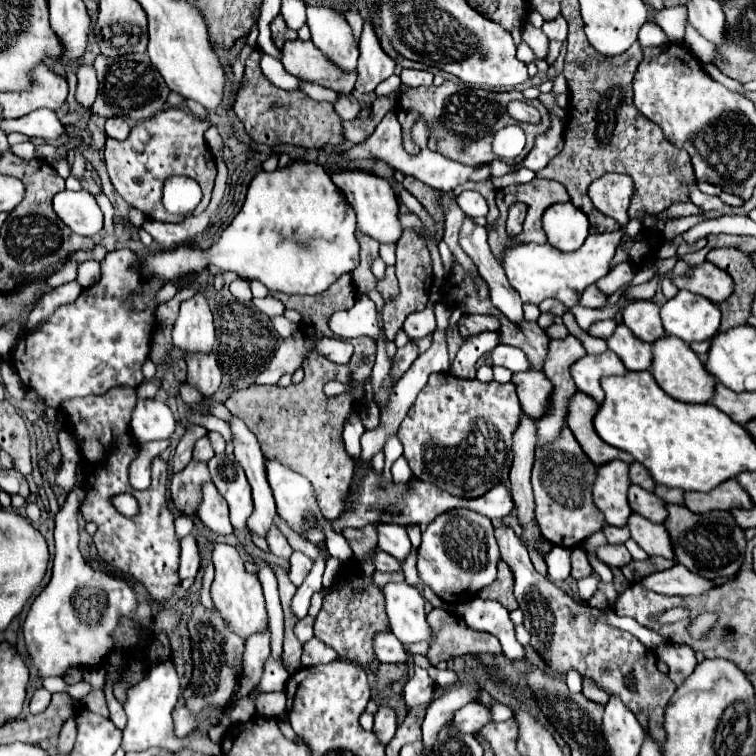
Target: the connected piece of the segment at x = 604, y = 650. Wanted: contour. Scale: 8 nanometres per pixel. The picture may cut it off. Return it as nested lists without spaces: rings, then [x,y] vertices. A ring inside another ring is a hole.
[[[496,526],[496,540],[500,544],[500,558],[510,566],[514,574],[514,596],[526,616],[524,626],[532,634],[530,646],[544,658],[548,670],[560,678],[564,678],[568,670],[578,670],[584,678],[592,678],[608,694],[620,696],[634,714],[636,710],[646,710],[650,716],[650,736],[658,744],[662,744],[666,736],[664,708],[676,686],[666,674],[656,668],[654,650],[648,650],[630,632],[608,626],[600,620],[598,610],[572,600],[548,578],[540,576],[528,558],[526,546],[522,546],[522,540],[514,530]]]

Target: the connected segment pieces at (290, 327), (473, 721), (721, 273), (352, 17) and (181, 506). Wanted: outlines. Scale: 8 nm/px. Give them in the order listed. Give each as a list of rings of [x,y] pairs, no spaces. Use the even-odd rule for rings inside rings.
[[[272,316],[270,320],[272,320],[272,324],[274,324],[276,332],[278,332],[282,338],[286,338],[286,336],[290,336],[292,332],[296,332],[296,330],[298,330],[298,324],[294,324],[294,322],[286,320],[284,316]]]
[[[470,702],[454,712],[452,726],[456,726],[462,734],[474,734],[482,730],[490,722],[490,710],[478,702]]]
[[[704,262],[700,266],[694,266],[690,274],[678,276],[672,280],[678,288],[690,290],[694,294],[706,296],[714,304],[724,302],[732,290],[734,290],[734,280],[726,270],[720,270],[712,262]]]
[[[348,10],[348,12],[344,12],[344,16],[346,16],[346,20],[348,20],[348,24],[352,26],[352,30],[354,30],[354,34],[356,34],[356,40],[360,38],[360,34],[362,34],[362,16],[356,12],[356,10]]]
[[[192,460],[182,472],[174,474],[170,482],[170,492],[176,508],[184,514],[194,514],[194,510],[198,508],[198,502],[202,500],[200,486],[202,482],[208,482],[208,480],[210,480],[208,464],[200,460]]]

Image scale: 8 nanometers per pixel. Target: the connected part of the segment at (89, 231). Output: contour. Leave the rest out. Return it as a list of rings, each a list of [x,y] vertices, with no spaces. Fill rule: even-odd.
[[[62,190],[54,196],[54,212],[58,218],[80,236],[94,236],[102,230],[104,218],[94,196],[86,190]]]

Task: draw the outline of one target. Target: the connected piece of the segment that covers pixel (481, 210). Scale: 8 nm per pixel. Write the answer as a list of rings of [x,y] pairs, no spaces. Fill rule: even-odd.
[[[464,190],[462,194],[456,196],[456,202],[472,218],[488,214],[488,202],[486,202],[486,198],[480,192],[476,192],[476,190]]]

